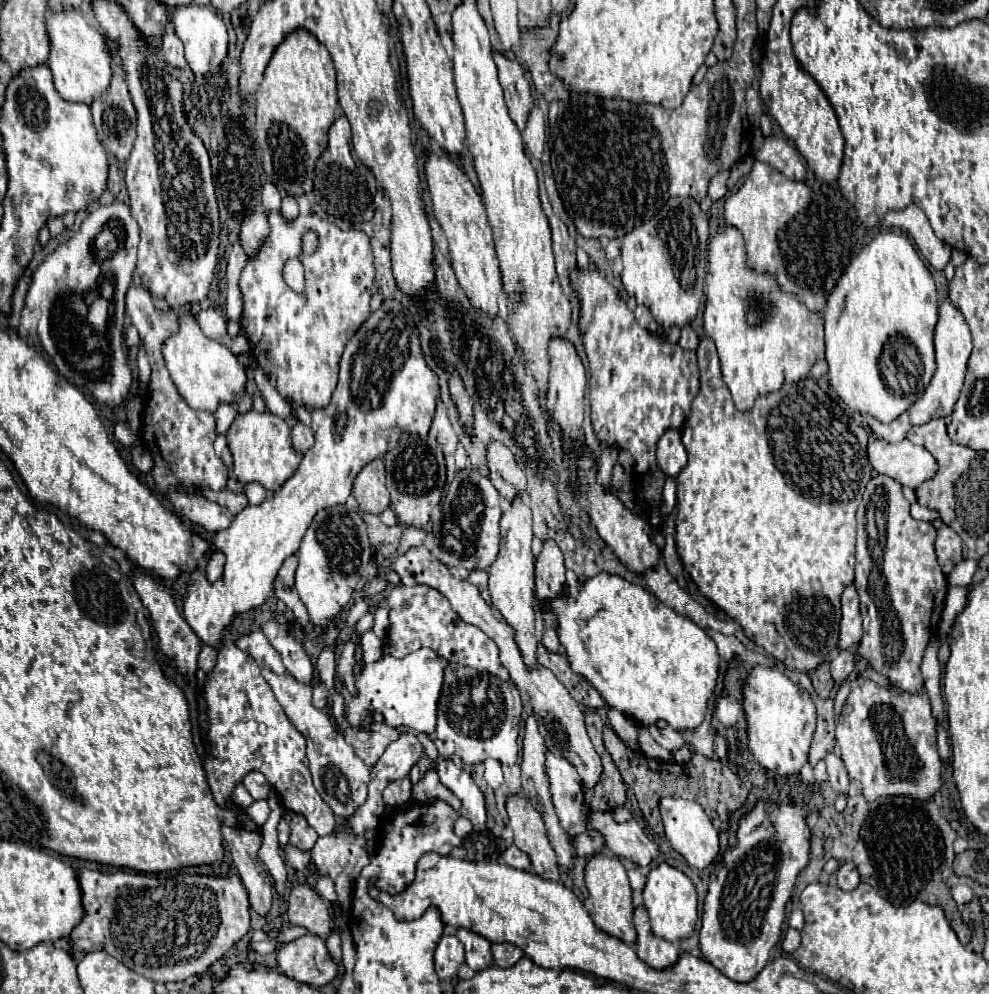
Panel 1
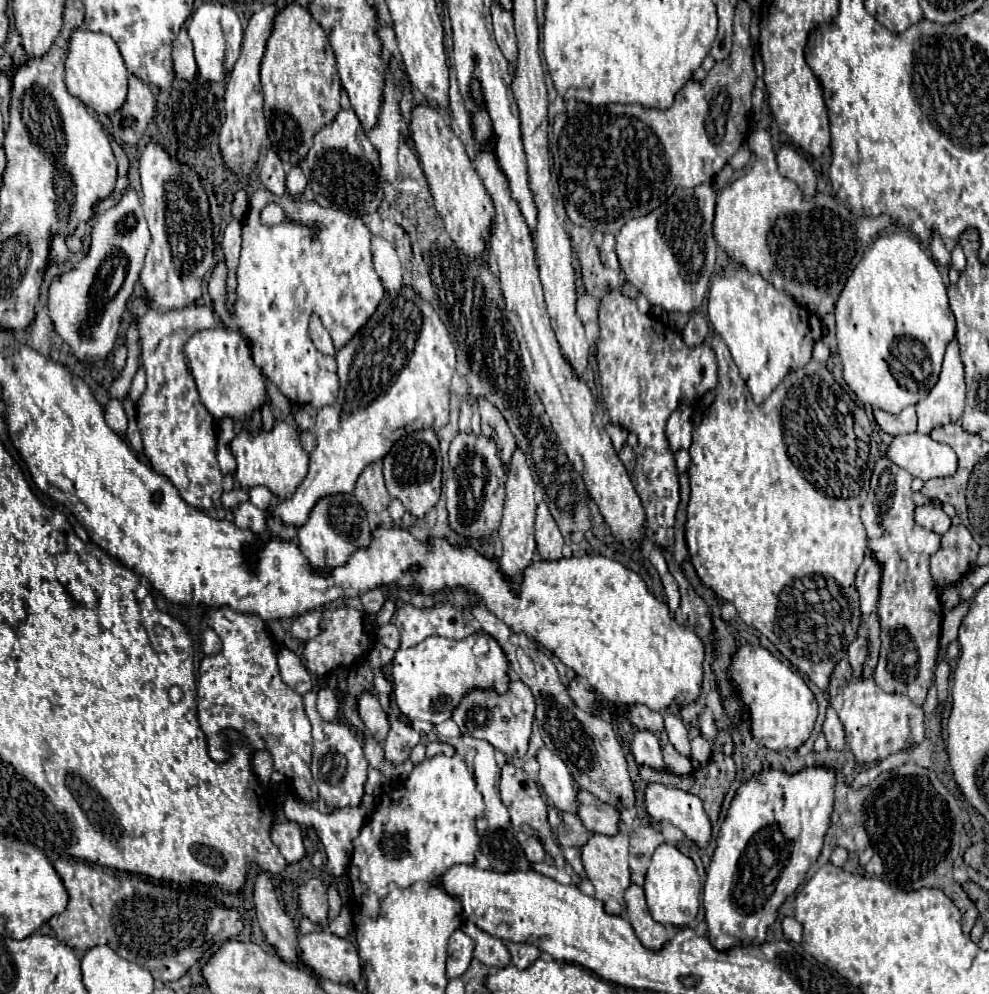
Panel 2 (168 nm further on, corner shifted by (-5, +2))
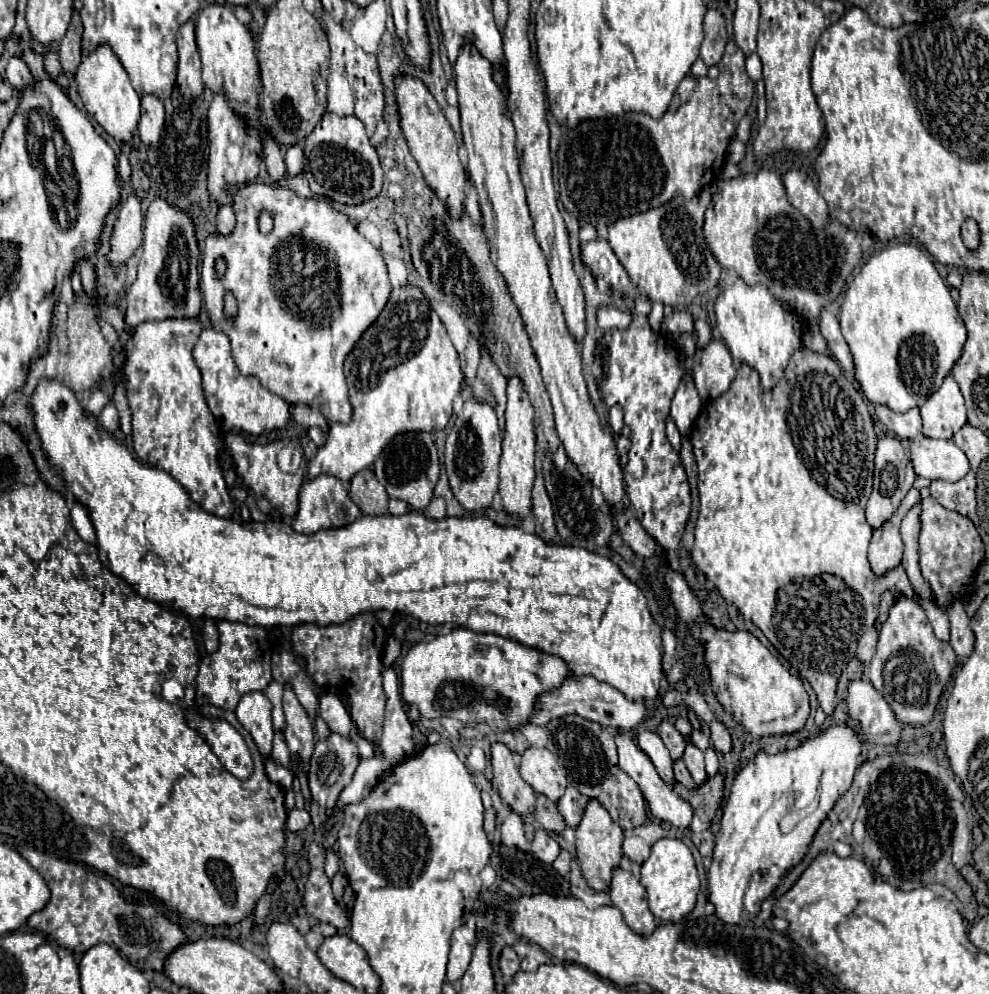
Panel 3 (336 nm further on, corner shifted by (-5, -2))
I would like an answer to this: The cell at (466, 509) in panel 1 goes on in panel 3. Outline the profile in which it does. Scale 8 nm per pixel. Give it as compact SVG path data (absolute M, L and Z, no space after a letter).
M474 398L464 402L464 410L456 416L452 432L446 438L444 466L450 480L450 488L466 512L480 512L492 506L492 498L498 492L500 464L502 452L502 434L498 428L498 420L494 408L488 404L480 404Z

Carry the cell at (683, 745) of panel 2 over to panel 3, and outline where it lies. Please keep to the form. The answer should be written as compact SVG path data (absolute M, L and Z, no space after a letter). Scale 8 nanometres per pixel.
M688 744L686 750L684 750L684 756L682 756L686 768L690 770L692 778L696 784L702 784L706 780L706 770L704 770L704 752L700 752L696 746Z

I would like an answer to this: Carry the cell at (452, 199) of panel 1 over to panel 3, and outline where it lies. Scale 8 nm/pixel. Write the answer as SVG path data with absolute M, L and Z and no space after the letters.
M398 76L396 78L396 100L400 110L400 128L406 136L408 148L418 162L424 180L434 190L438 200L446 206L452 220L460 220L464 216L466 206L466 180L468 172L464 164L458 158L458 142L454 138L454 130L448 124L442 108L434 100L434 96L428 92L422 80L414 76Z

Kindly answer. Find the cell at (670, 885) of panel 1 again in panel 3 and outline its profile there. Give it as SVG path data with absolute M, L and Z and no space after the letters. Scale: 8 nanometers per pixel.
M662 838L652 846L650 858L642 864L640 884L648 892L648 902L652 914L662 922L680 922L686 914L694 910L696 896L700 890L700 880L694 864L694 856L682 840Z

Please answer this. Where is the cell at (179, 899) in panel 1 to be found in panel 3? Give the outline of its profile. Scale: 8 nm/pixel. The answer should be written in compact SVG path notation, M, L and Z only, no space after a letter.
M32 848L20 850L20 854L46 878L52 892L48 906L30 916L28 926L46 936L50 934L50 938L54 938L70 952L84 954L100 942L112 948L116 946L122 958L134 966L146 966L162 972L170 954L176 952L178 946L188 942L186 932L170 918L162 916L152 906L152 902L132 904L122 900L118 890L103 873L86 868L78 862L64 862Z

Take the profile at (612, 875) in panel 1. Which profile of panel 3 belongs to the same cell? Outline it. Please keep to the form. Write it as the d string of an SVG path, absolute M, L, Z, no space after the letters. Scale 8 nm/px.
M590 800L584 812L584 818L580 826L576 828L576 850L578 850L578 862L582 868L582 876L586 878L592 890L610 892L612 872L620 866L620 860L622 860L622 840L624 840L622 826L616 824L608 816L606 808L600 806L598 800Z

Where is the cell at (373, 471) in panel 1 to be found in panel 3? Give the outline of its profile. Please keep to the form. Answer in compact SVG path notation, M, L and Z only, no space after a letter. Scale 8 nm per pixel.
M374 470L358 472L350 482L350 496L364 514L382 516L388 512L388 494L384 486L376 480Z

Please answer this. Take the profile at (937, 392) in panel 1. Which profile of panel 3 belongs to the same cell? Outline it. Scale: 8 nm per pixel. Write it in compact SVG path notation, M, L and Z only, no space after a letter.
M948 374L940 390L920 406L920 412L924 420L922 434L928 438L952 438L952 434L966 424L964 396L952 374Z

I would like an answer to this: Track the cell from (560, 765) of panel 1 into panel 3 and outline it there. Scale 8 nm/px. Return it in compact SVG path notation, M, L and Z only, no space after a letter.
M532 746L522 754L520 774L536 794L544 794L552 802L558 802L568 786L564 768L560 768L556 756L552 756L546 748Z

